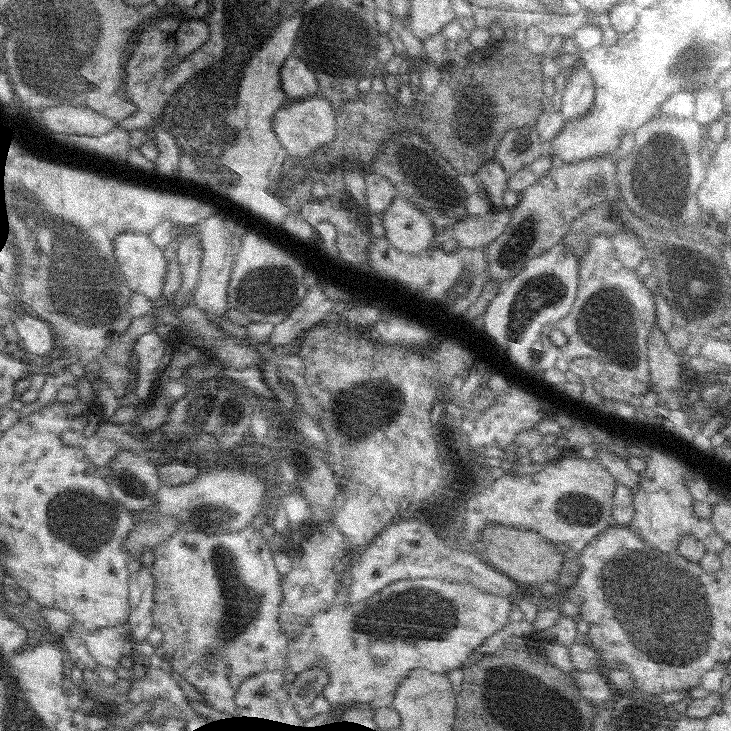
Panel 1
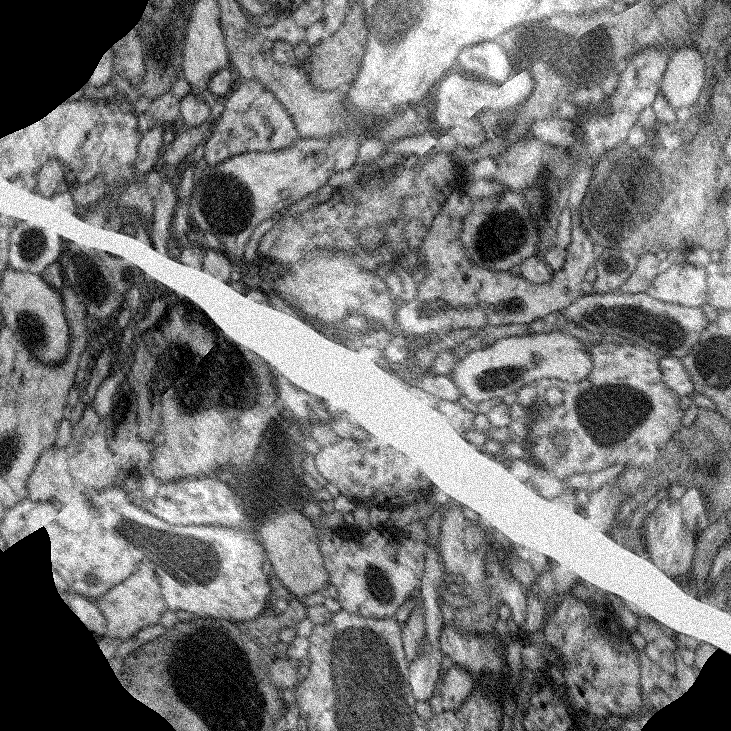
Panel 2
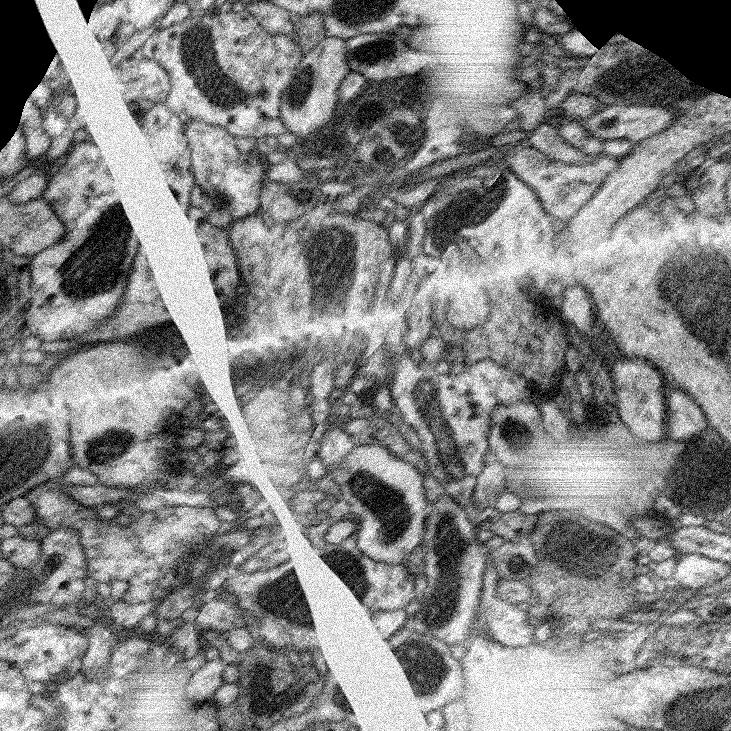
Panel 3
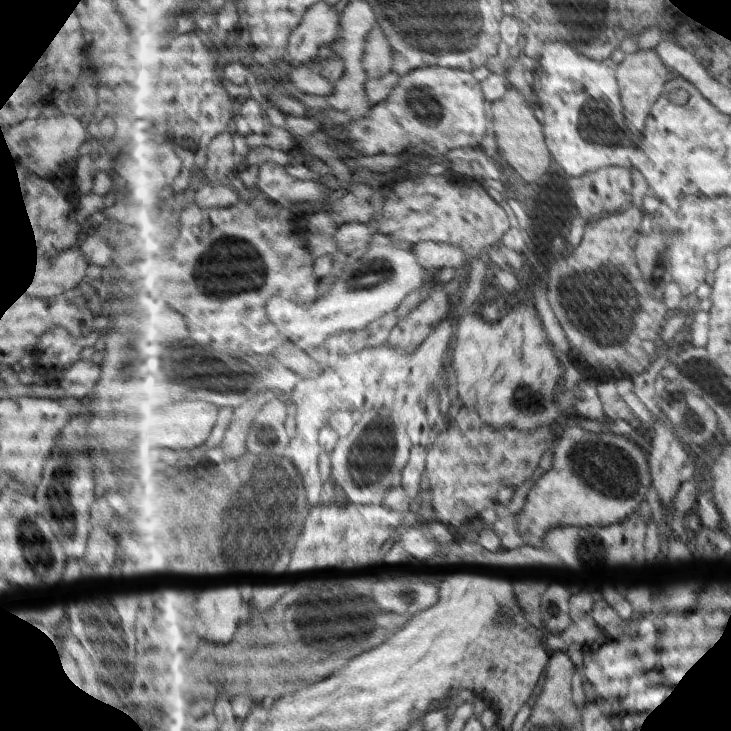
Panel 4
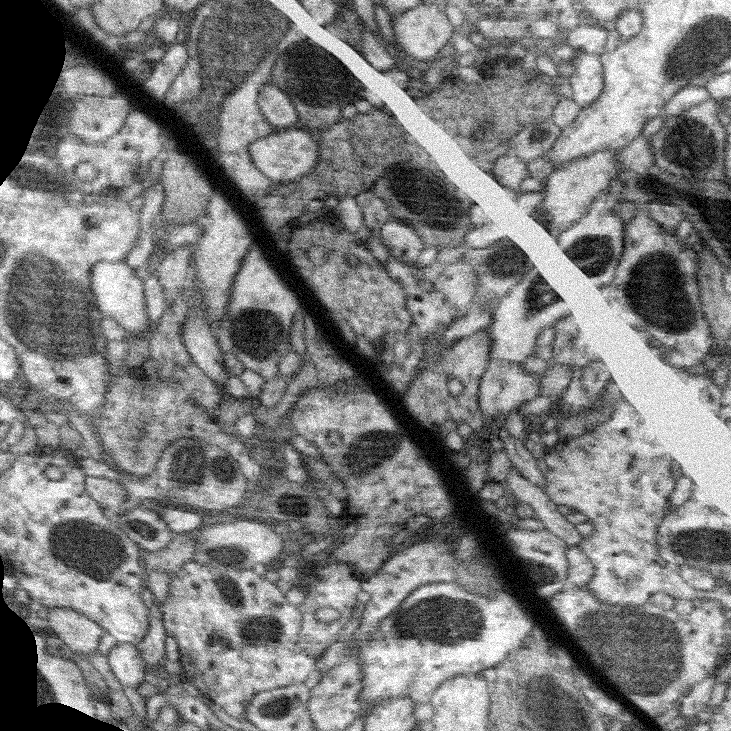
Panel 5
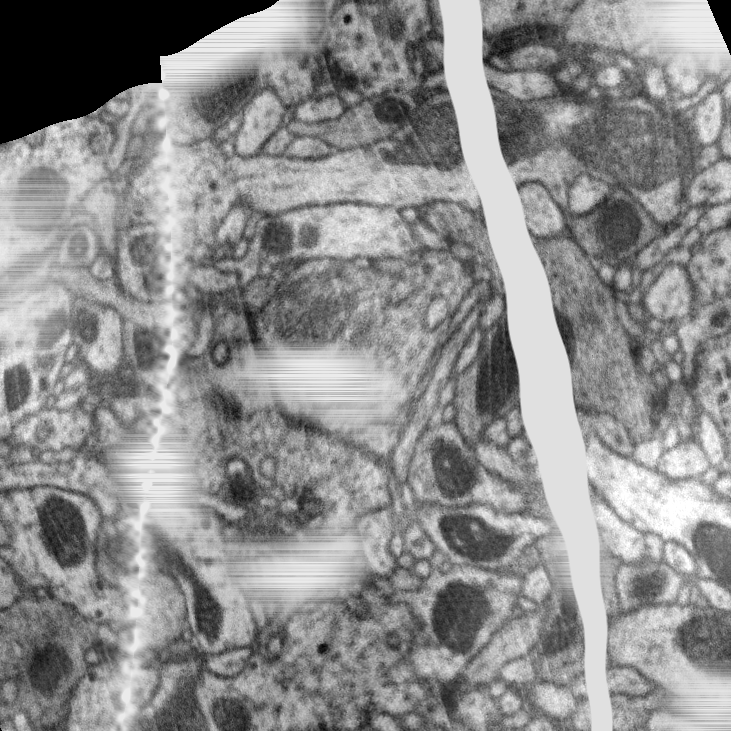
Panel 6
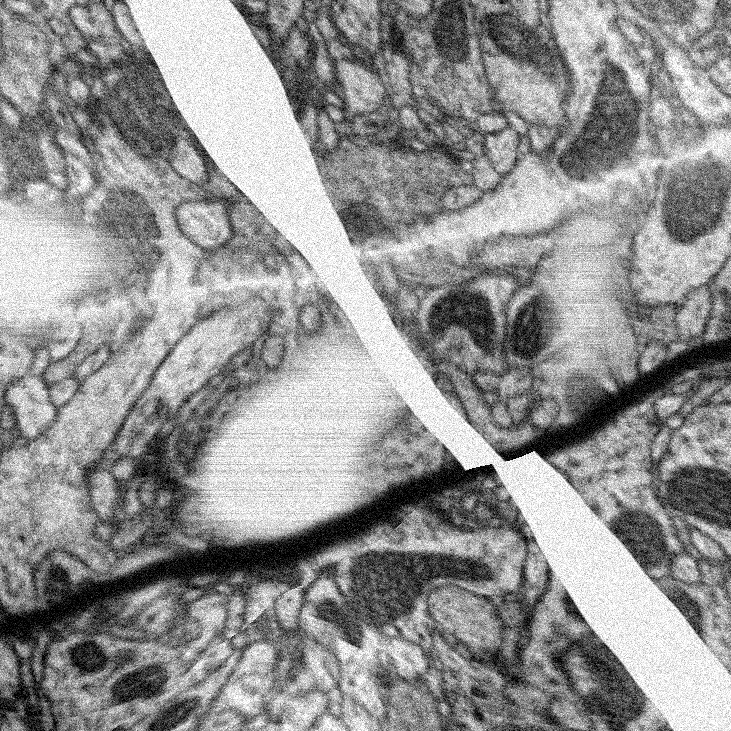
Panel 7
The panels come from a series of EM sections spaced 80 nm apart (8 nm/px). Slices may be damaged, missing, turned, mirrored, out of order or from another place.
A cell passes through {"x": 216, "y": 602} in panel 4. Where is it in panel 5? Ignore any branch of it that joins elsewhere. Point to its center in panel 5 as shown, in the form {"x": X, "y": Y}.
{"x": 424, "y": 32}

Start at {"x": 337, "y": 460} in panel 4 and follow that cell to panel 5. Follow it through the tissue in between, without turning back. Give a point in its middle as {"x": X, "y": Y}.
{"x": 403, "y": 243}

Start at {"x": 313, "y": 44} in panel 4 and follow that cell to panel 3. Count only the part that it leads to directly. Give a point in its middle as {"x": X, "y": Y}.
{"x": 19, "y": 552}

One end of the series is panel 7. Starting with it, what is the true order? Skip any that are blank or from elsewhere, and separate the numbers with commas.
7, 6, 5, 1, 3, 2, 4

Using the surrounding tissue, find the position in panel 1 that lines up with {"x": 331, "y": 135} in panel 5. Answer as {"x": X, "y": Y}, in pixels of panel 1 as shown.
{"x": 345, "y": 106}

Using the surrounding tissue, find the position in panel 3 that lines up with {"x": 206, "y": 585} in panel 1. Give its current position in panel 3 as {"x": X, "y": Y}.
{"x": 248, "y": 73}

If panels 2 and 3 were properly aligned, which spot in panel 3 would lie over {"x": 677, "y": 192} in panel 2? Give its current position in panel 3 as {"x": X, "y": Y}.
{"x": 599, "y": 598}

